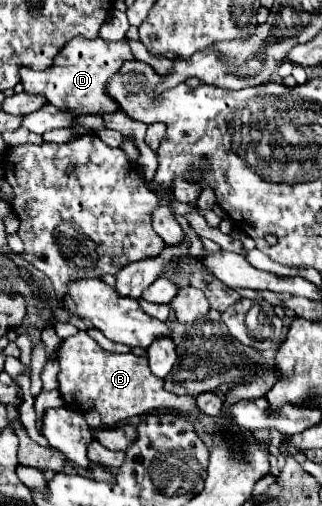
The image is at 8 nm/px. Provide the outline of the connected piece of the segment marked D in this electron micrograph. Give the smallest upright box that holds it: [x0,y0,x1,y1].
[22,37,132,115]

